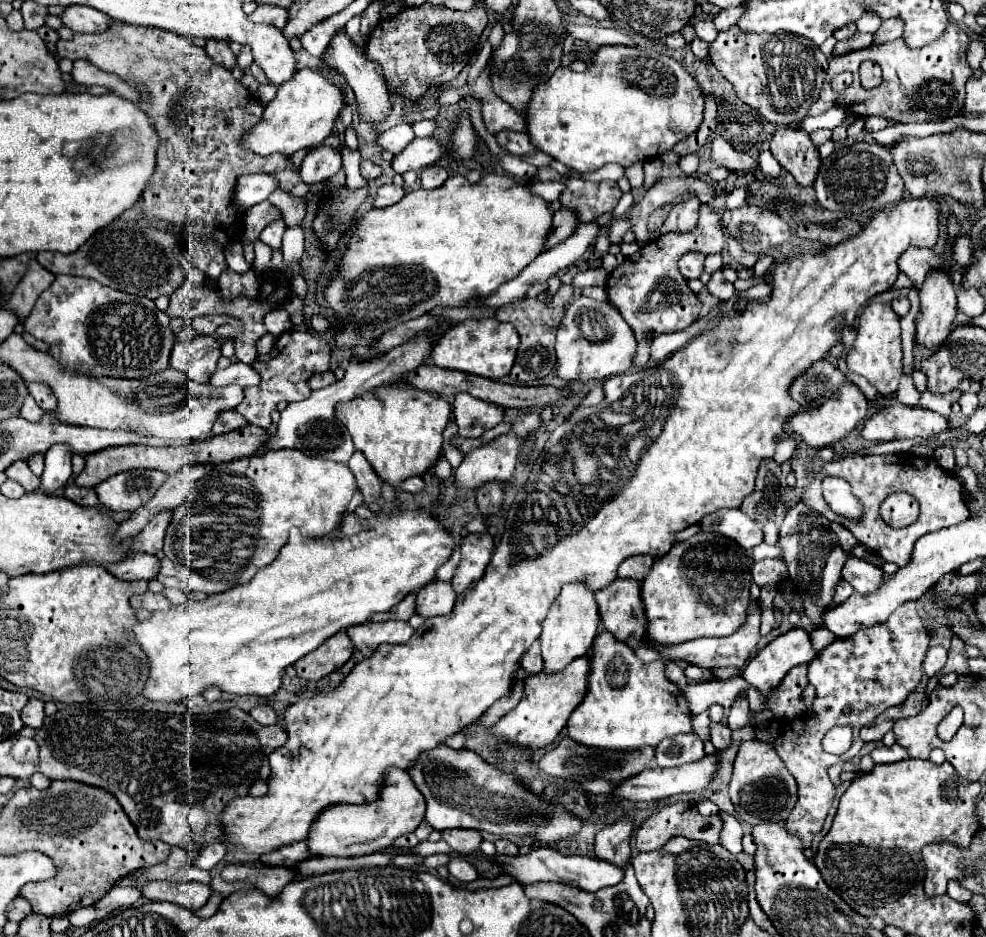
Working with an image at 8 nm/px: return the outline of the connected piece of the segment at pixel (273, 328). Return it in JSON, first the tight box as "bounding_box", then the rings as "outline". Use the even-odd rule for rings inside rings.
{"bounding_box":[263,308,292,337],"outline":[[[280,308],[280,310],[273,310],[266,314],[263,322],[264,325],[268,325],[267,331],[271,331],[271,334],[276,337],[286,331],[289,331],[292,327],[290,317],[287,311],[283,308]]]}

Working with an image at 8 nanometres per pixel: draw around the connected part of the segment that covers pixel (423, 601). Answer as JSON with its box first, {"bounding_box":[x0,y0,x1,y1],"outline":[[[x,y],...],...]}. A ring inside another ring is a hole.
{"bounding_box":[416,581,456,617],"outline":[[[432,581],[426,589],[420,589],[416,595],[416,611],[422,617],[436,617],[446,615],[452,611],[456,601],[456,593],[450,583]]]}

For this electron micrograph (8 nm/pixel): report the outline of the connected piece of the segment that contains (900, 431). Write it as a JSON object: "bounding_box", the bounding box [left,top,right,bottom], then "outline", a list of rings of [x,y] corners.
{"bounding_box":[862,401,948,441],"outline":[[[892,401],[870,417],[862,429],[866,441],[894,441],[894,439],[928,439],[948,429],[948,419],[924,407],[906,407]]]}

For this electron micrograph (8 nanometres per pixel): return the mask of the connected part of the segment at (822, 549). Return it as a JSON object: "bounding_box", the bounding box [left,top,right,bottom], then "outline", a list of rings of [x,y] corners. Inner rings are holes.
{"bounding_box":[778,503,868,629],"outline":[[[802,503],[792,507],[788,511],[788,515],[784,517],[782,527],[780,527],[778,545],[784,551],[784,561],[788,565],[790,579],[794,579],[794,585],[802,585],[800,599],[804,603],[804,613],[816,623],[816,629],[824,627],[822,619],[824,619],[826,611],[830,609],[830,603],[834,599],[834,585],[840,579],[840,571],[842,571],[846,559],[848,557],[866,559],[868,549],[862,543],[858,543],[858,547],[854,547],[852,551],[846,553],[842,549],[840,541],[834,537],[832,529],[830,529],[830,521],[826,521],[826,517],[818,517],[818,513],[810,513],[810,509],[806,509],[806,505],[802,505]]]}

